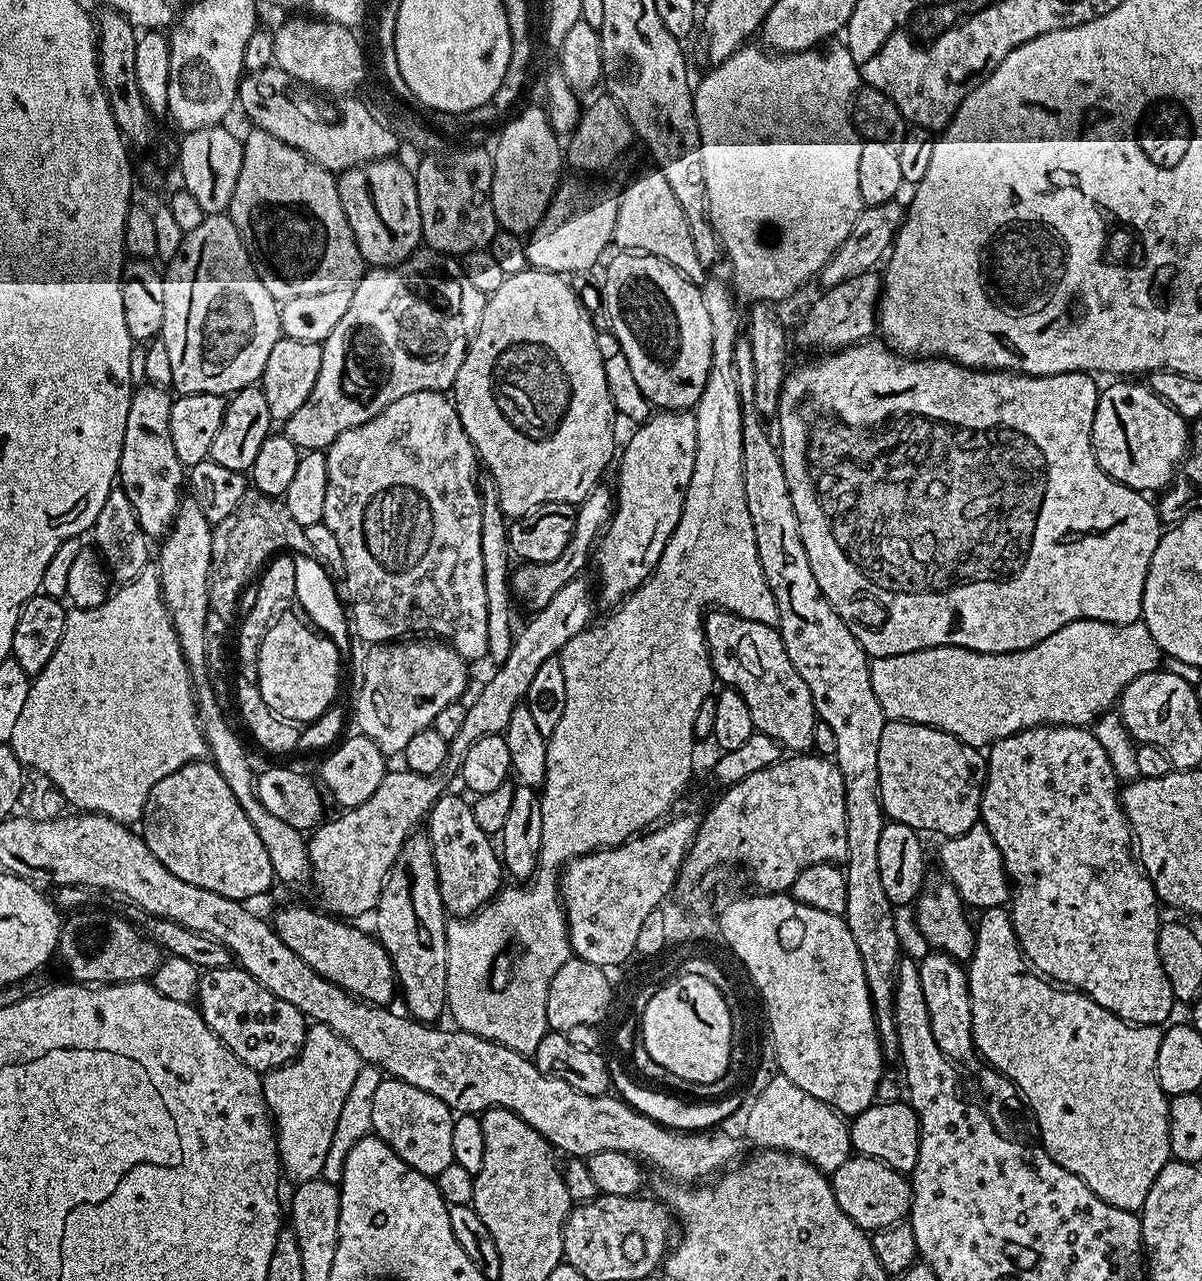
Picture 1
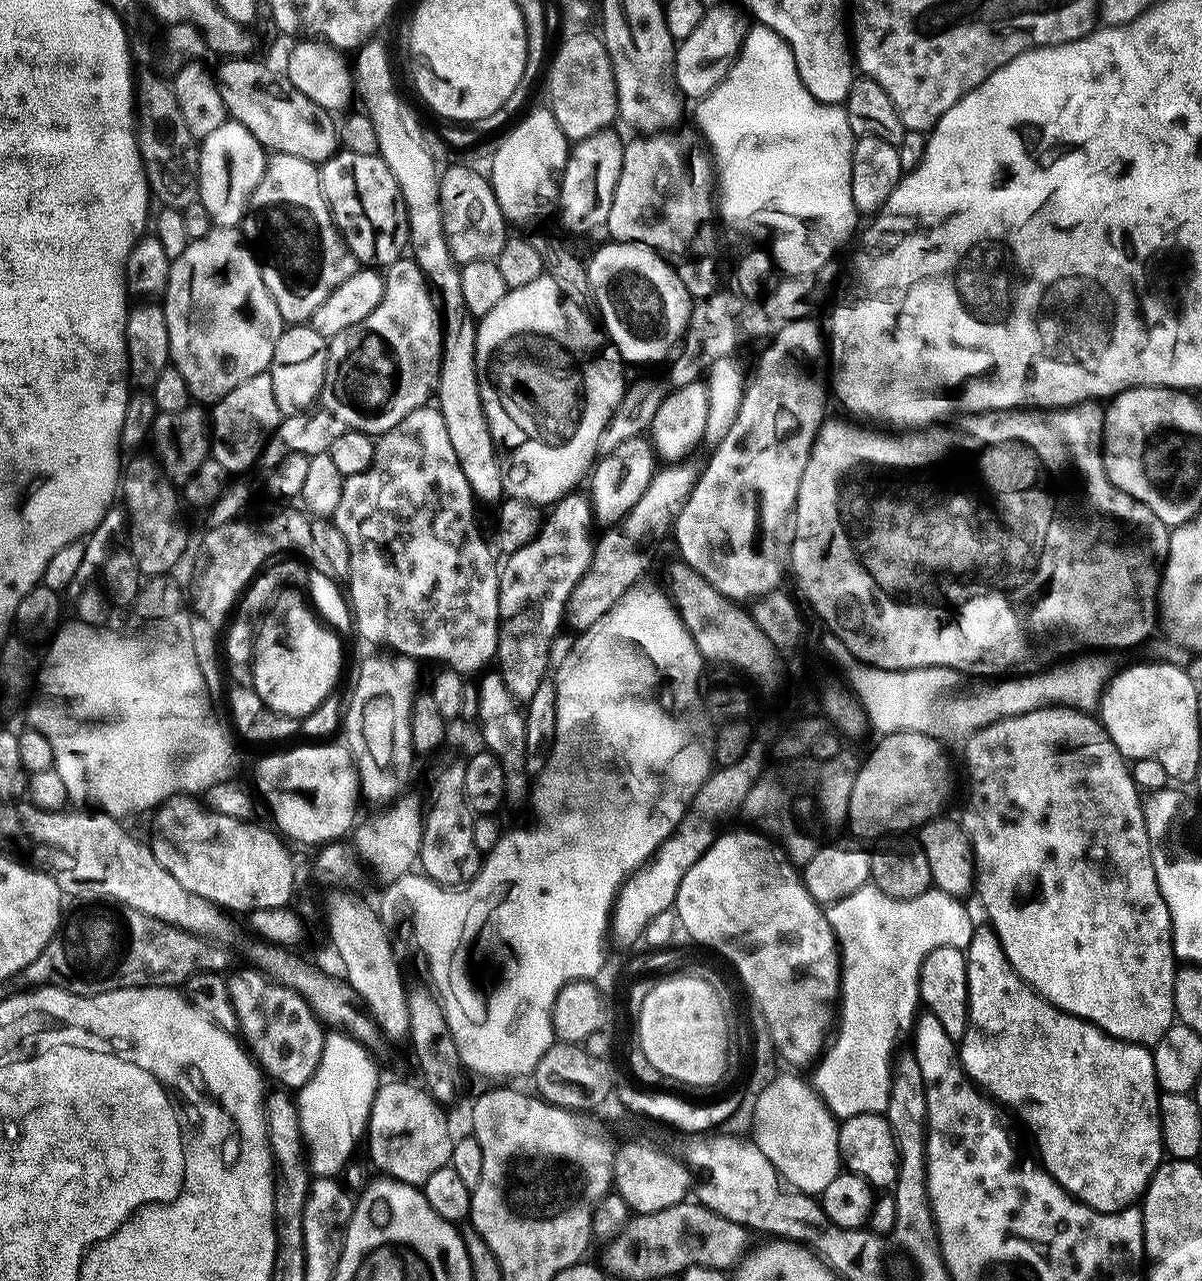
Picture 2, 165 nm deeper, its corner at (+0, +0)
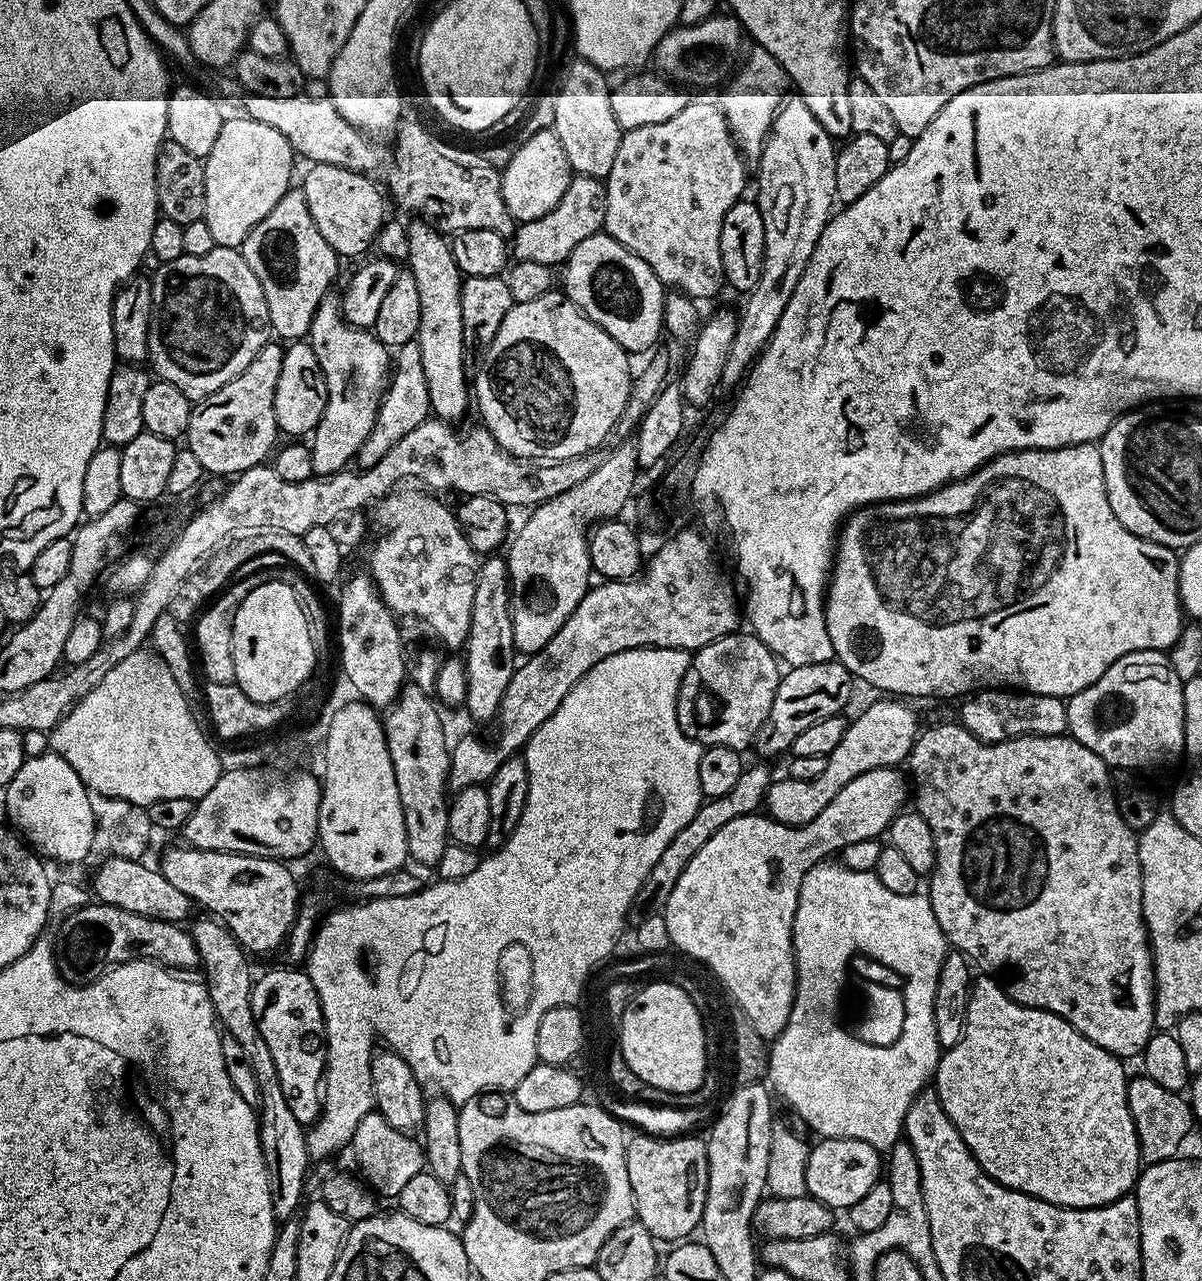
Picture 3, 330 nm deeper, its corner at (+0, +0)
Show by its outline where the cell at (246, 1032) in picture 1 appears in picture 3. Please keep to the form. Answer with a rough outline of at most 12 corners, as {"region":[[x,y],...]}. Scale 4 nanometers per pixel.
{"region":[[307,971],[253,983],[252,1013],[300,1124],[322,1115],[324,1016]]}

